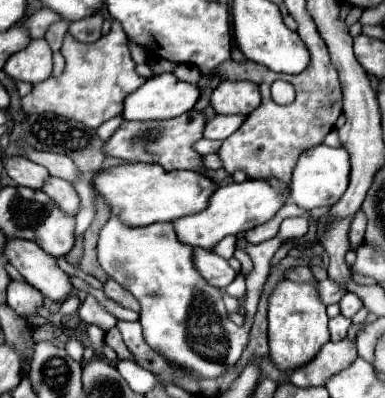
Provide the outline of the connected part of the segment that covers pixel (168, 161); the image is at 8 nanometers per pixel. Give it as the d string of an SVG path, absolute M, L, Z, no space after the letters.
M189 111L167 121L123 121L105 143L105 153L131 163L159 163L165 169L203 171L201 155L193 149L193 143L203 137L203 129L205 117L199 111Z

